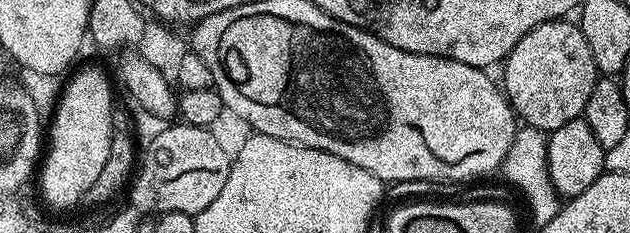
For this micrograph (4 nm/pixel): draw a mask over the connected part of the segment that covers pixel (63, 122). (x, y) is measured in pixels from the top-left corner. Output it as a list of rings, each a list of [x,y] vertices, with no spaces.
[[[83,67],[67,84],[63,87],[63,96],[59,99],[59,108],[55,111],[55,120],[51,123],[51,144],[46,144],[45,158],[41,163],[41,175],[43,171],[43,195],[47,198],[47,203],[51,207],[75,207],[90,192],[91,186],[97,181],[97,177],[101,177],[101,168],[105,165],[105,157],[109,157],[109,145],[111,137],[116,130],[117,124],[111,120],[111,83],[107,80],[107,75],[103,71],[98,71],[95,67]]]

